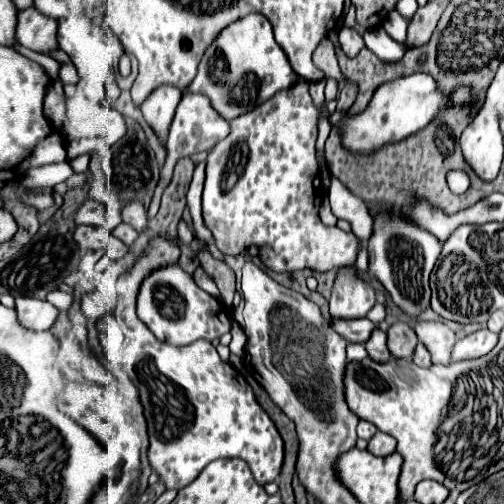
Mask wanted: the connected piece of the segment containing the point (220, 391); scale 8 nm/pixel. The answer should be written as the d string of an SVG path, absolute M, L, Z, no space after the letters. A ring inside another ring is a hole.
M154 239L144 253L140 261L136 261L134 269L126 275L122 275L118 283L118 307L116 307L116 319L122 325L122 331L126 335L124 347L122 347L122 367L126 373L136 381L140 389L140 401L144 405L144 415L148 421L148 435L150 435L150 449L148 449L148 459L152 469L160 475L164 485L168 489L182 489L190 485L200 471L214 461L214 457L240 457L248 463L254 479L258 485L266 485L278 479L284 463L284 441L272 423L270 415L262 409L262 405L256 401L256 395L248 381L240 375L238 371L228 363L224 363L216 351L216 347L208 341L196 341L192 345L176 347L168 345L150 333L150 329L138 319L136 315L136 295L138 287L144 281L144 277L162 265L178 263L178 251L174 245L168 245L168 241Z

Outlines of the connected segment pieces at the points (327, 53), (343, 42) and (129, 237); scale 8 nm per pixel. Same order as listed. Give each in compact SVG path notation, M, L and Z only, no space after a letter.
M322 39L322 43L316 47L312 59L314 59L314 65L326 73L326 77L334 77L338 81L344 81L346 79L344 73L338 67L334 45L328 39Z
M342 27L340 31L340 47L348 57L354 57L360 53L360 49L364 47L364 39L362 35L358 35L356 29L352 27Z
M120 223L112 233L114 233L114 237L118 237L120 241L124 241L126 245L132 245L132 243L136 241L136 237L138 237L136 229L132 229L128 223Z

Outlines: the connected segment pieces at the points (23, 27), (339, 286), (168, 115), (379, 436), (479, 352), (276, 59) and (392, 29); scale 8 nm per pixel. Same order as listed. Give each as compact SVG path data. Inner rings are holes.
M34 7L18 13L18 29L16 29L20 45L42 53L48 49L56 49L56 19L50 19L38 13Z
M340 269L330 297L332 319L360 319L374 307L374 289L358 279L352 269Z
M160 85L140 105L144 119L156 131L160 141L166 141L166 133L170 129L170 123L172 123L172 117L174 117L174 109L176 109L180 97L182 97L180 89L176 89L172 85Z
M378 431L378 433L368 441L368 451L374 453L374 455L382 455L382 457L392 455L392 453L396 453L396 439L390 437L390 435L386 435L386 433L380 433L380 431Z
M480 329L460 341L456 341L452 349L452 361L464 361L464 359L476 359L494 349L498 343L498 335L490 333L488 329Z
M254 13L234 21L216 37L216 41L206 49L198 75L188 89L206 95L212 107L226 121L232 121L248 113L252 107L262 105L278 91L290 89L296 79L298 75L292 71L286 53L274 41L270 21L264 15Z
M392 9L386 19L384 19L384 29L386 33L390 33L392 39L396 39L398 43L406 43L406 31L408 31L408 23L410 19L400 15L396 9Z

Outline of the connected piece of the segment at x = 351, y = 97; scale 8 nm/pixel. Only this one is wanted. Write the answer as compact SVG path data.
M347 81L338 96L337 111L349 109L356 100L358 94L357 84Z

